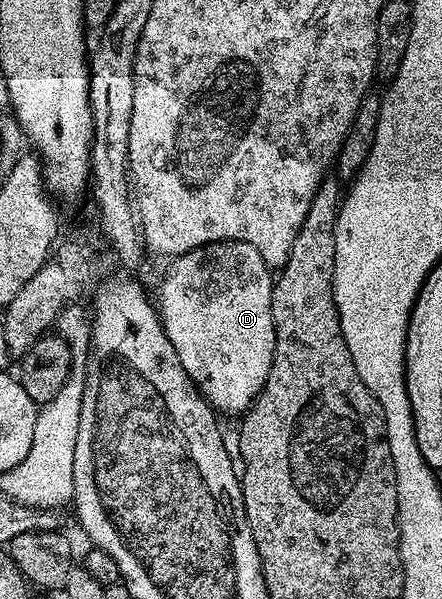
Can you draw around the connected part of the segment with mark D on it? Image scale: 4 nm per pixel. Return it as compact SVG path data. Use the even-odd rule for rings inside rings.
M221 240L215 244L206 244L203 248L197 248L177 257L171 264L174 265L167 270L166 277L163 278L162 285L158 288L158 300L156 296L156 309L159 319L162 321L162 329L168 334L168 342L172 342L172 346L176 350L176 358L180 358L180 366L184 366L188 378L197 384L199 392L206 397L211 408L219 413L245 413L260 394L260 390L268 378L268 370L272 370L274 343L276 342L276 330L272 322L272 290L275 281L272 270L264 262L264 258L260 258L260 253L254 247L248 246L248 242L240 242L239 240Z

